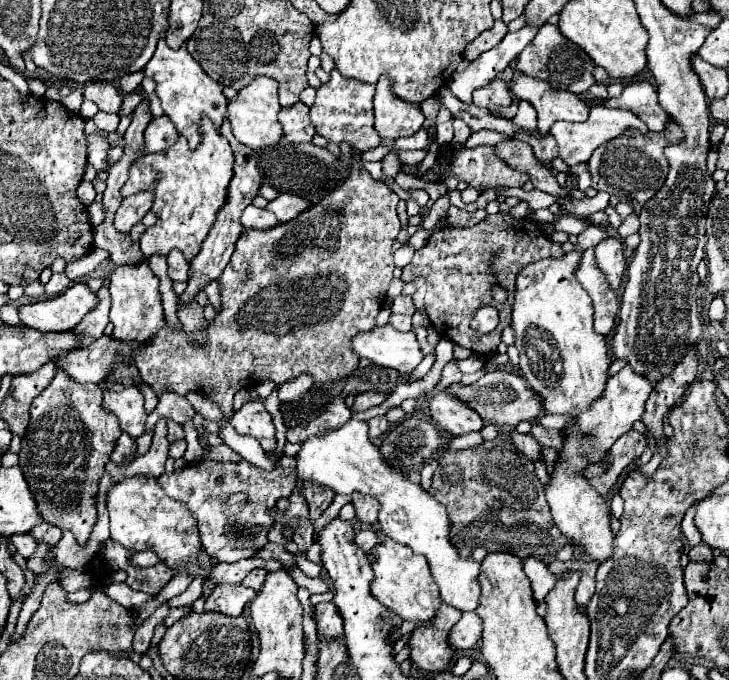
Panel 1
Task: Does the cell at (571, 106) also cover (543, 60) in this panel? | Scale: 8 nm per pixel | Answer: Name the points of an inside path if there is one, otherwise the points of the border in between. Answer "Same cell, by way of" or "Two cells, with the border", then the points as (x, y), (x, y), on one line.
Two cells, with the border (518, 72), (533, 75), (533, 78), (543, 79), (554, 89), (571, 91), (580, 96)

